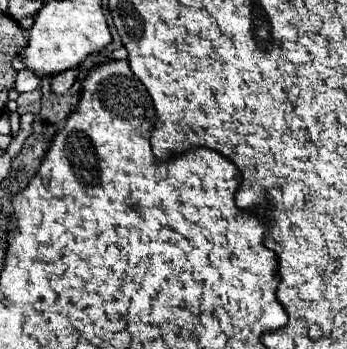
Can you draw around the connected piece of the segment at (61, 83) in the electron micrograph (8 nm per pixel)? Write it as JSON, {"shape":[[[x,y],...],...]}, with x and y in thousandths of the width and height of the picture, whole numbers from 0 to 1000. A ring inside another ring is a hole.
{"shape":[[[187,201],[176,212],[159,212],[147,223],[147,258],[159,258],[159,269],[187,269],[210,246],[216,223],[222,223],[216,201]]]}

